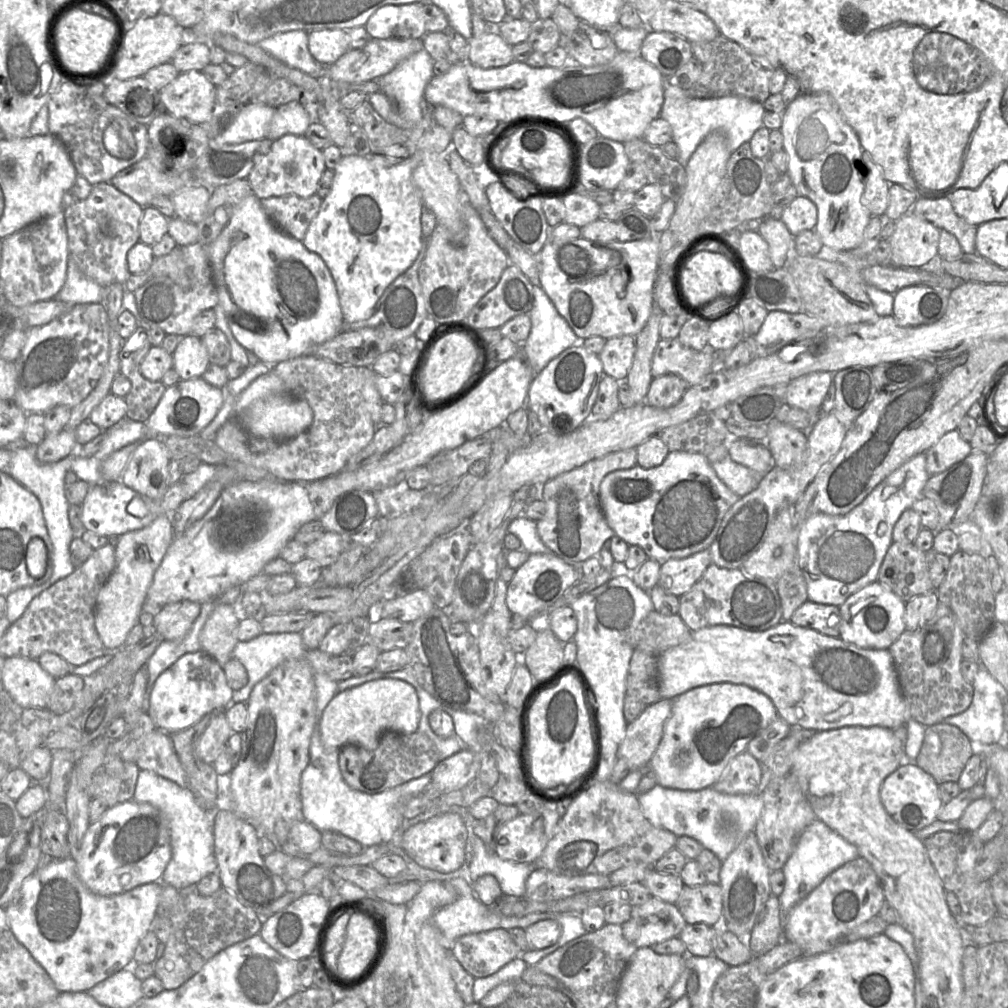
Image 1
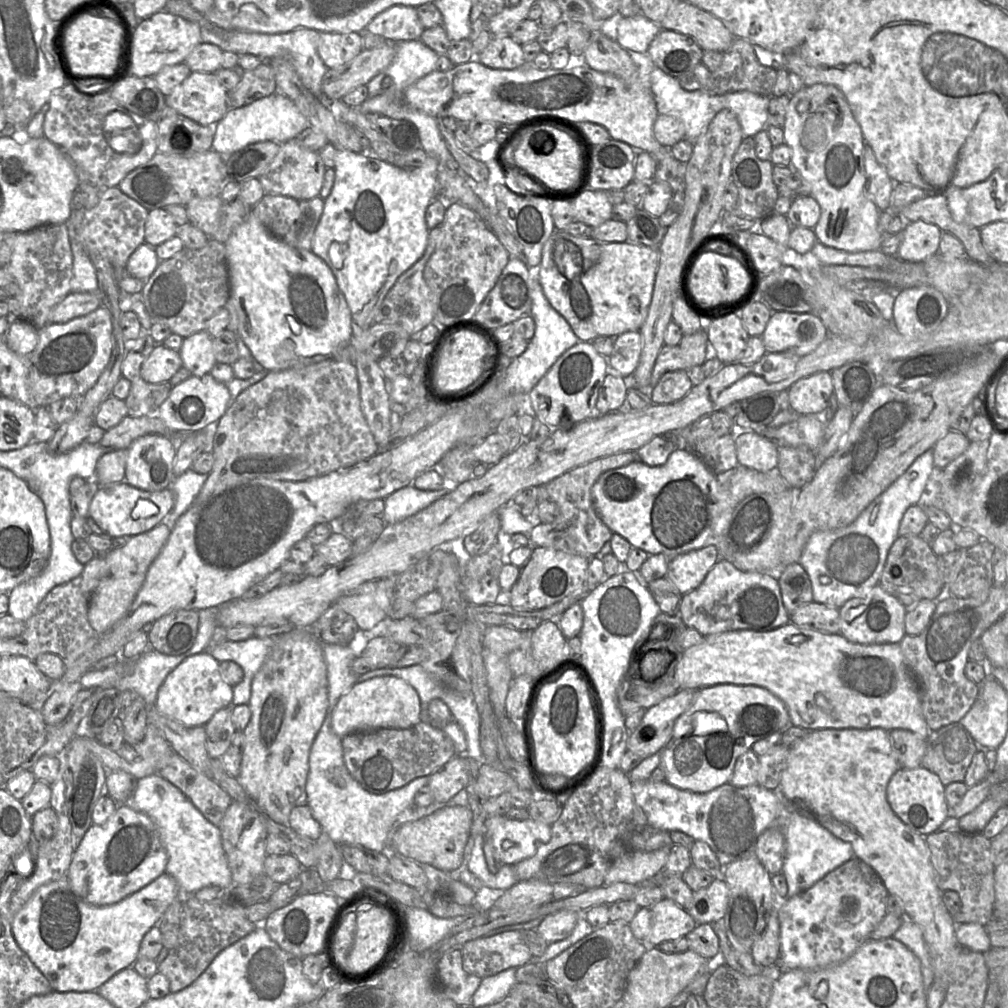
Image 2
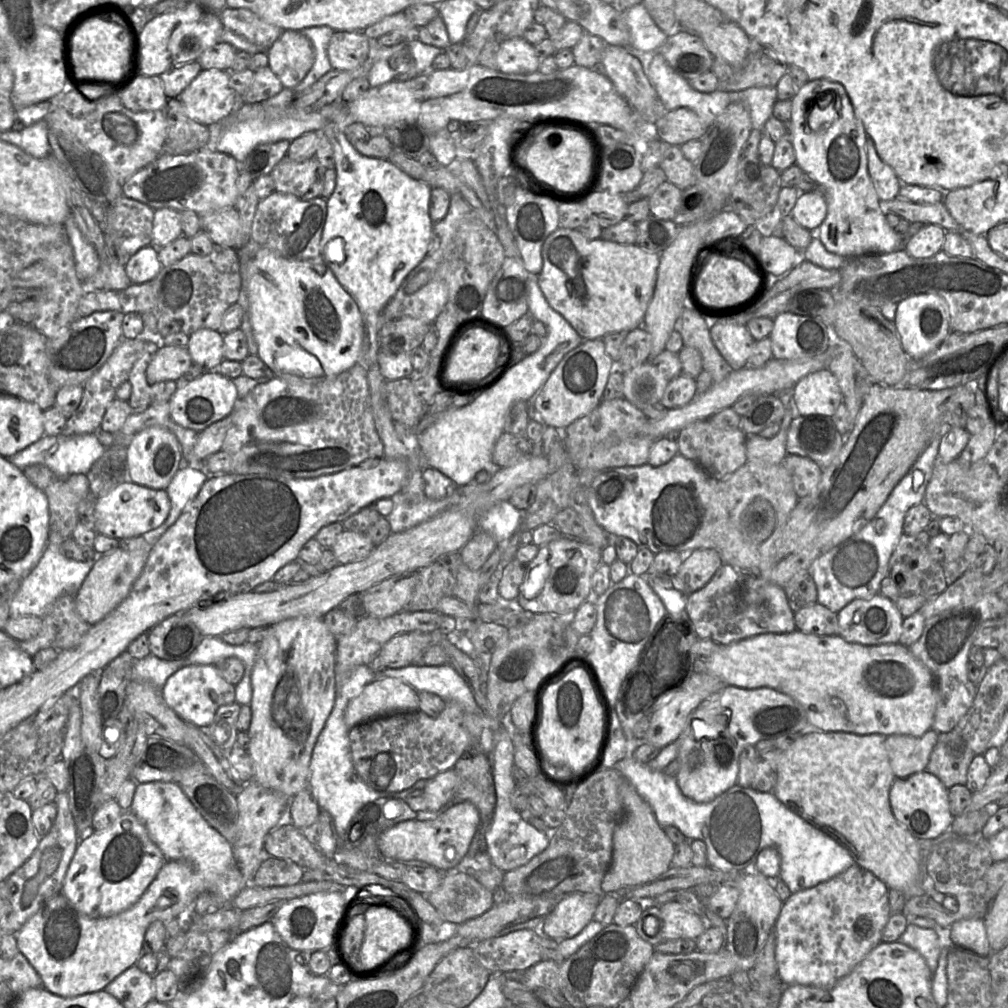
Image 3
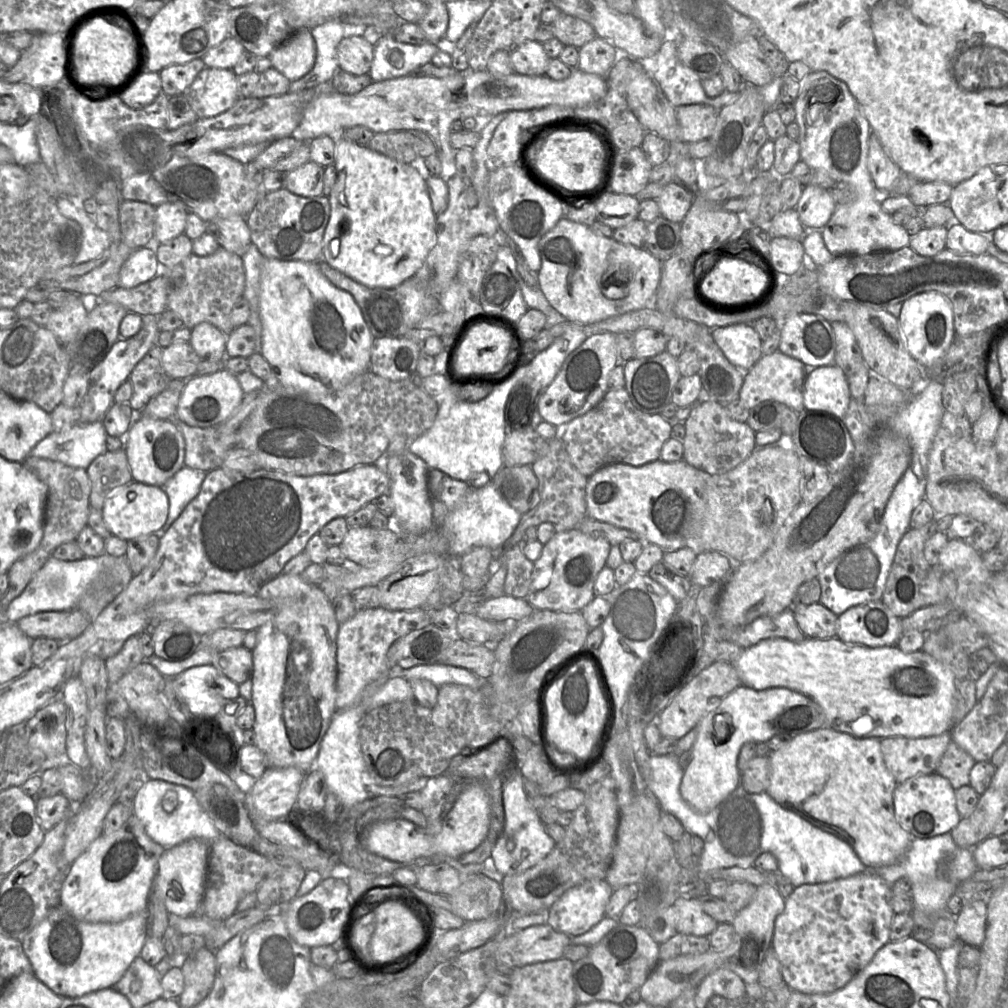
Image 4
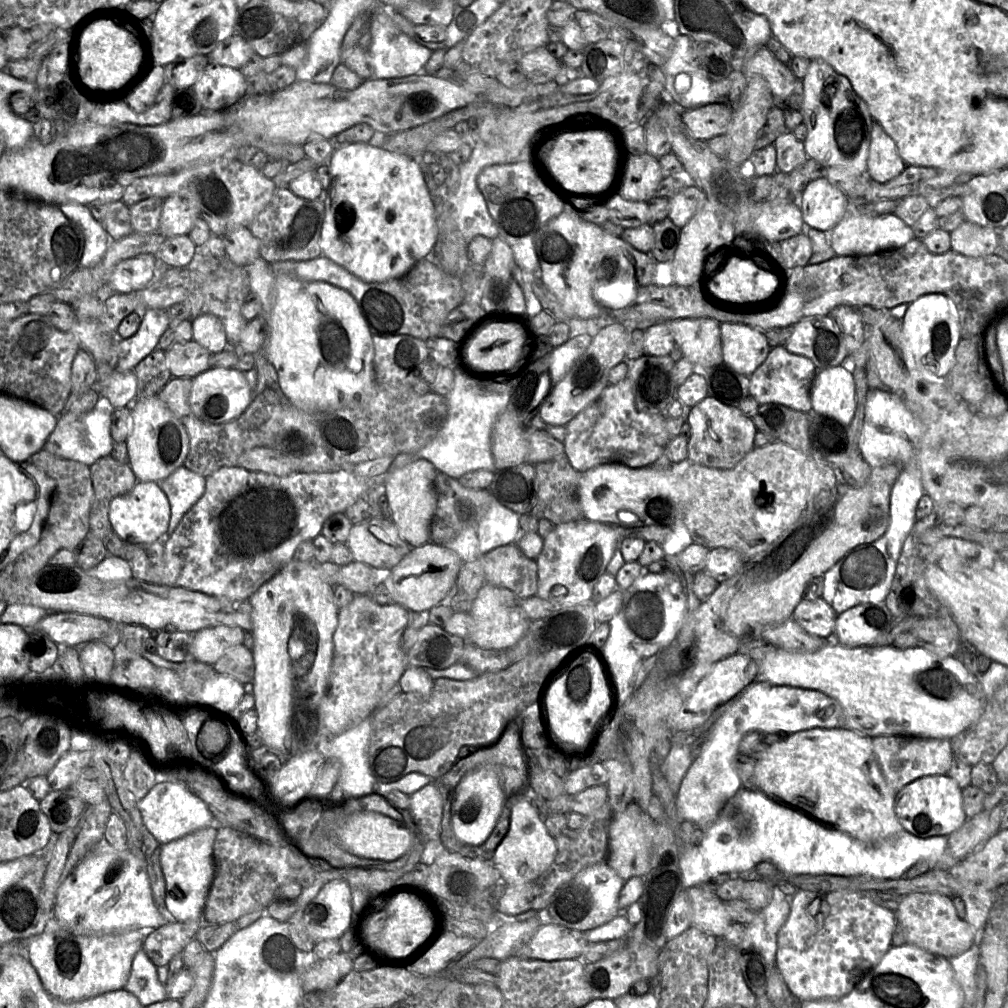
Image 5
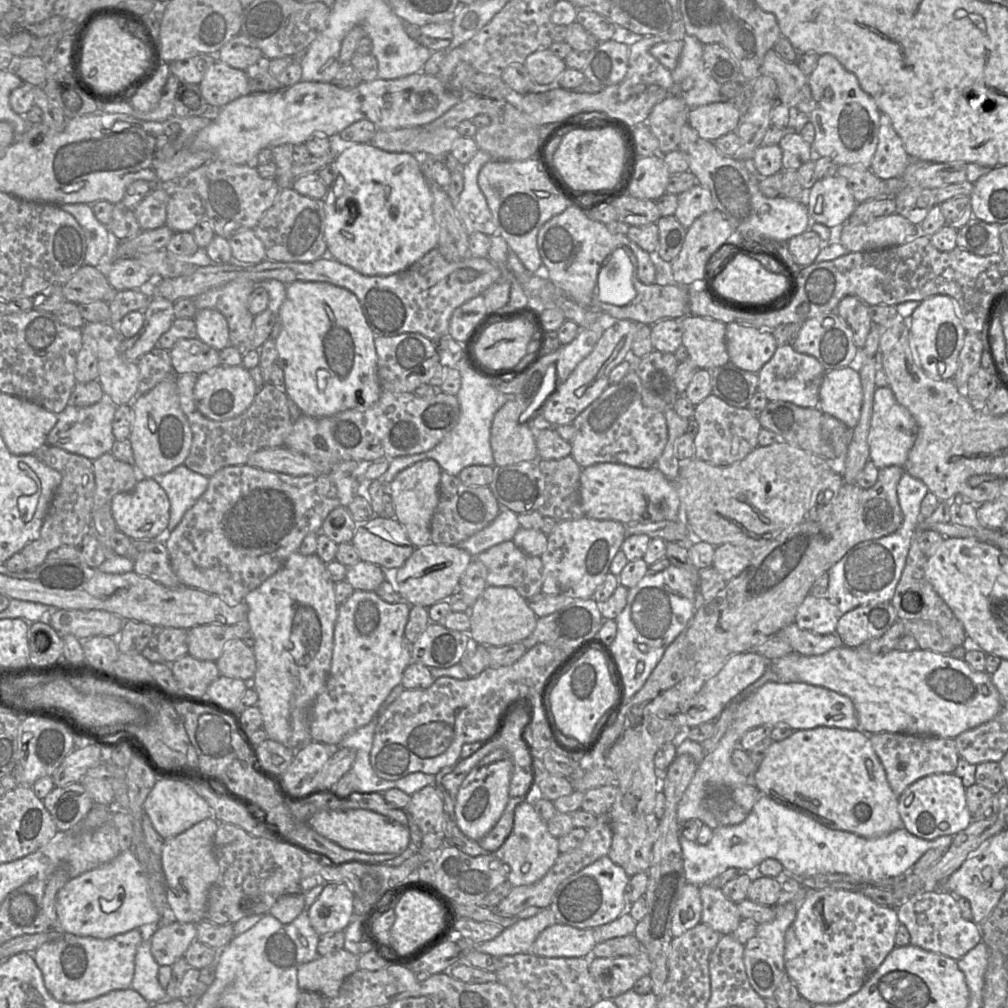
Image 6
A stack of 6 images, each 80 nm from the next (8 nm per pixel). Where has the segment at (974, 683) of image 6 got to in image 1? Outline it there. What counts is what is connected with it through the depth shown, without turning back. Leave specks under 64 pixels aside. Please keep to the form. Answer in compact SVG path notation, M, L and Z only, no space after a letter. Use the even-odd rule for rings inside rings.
M790 621L765 631L748 631L739 627L716 625L693 631L690 639L667 649L657 657L658 686L661 699L674 699L699 686L730 682L744 684L768 696L779 717L791 727L814 731L844 726L883 726L907 728L904 745L906 760L915 761L923 743L926 727L911 718L902 696L893 658L888 649L860 648L838 637L814 629L799 627Z

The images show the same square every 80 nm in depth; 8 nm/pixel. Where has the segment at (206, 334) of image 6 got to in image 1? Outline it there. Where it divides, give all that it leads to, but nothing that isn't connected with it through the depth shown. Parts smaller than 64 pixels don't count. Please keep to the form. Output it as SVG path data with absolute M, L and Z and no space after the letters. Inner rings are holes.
M195 335L184 336L172 357L173 369L178 373L180 380L201 377L211 364L201 338Z

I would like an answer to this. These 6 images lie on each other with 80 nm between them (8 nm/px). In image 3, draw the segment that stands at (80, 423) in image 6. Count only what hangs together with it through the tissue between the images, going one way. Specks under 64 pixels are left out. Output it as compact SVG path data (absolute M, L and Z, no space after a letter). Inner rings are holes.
M94 433L44 435L35 443L7 459L21 470L24 470L29 465L42 464L48 467L57 477L65 478L72 474L86 475L93 463L103 455L105 450L106 447L99 442Z

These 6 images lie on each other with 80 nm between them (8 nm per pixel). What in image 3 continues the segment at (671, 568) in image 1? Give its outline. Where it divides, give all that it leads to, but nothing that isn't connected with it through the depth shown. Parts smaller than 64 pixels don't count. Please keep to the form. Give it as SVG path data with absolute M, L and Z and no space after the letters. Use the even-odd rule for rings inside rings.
M712 548L696 549L685 554L676 577L681 581L681 591L689 595L704 587L722 566L723 560Z

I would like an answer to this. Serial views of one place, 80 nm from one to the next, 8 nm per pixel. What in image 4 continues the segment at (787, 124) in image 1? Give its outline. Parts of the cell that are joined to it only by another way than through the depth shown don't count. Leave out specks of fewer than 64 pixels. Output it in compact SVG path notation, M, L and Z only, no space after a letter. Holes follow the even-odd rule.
M811 71L803 80L800 81L800 93L797 98L797 100L794 103L794 109L796 113L796 120L795 122L798 124L800 129L800 137L798 139L798 143L800 144L801 136L804 138L803 141L803 158L804 162L813 170L813 171L820 171L824 174L828 175L830 178L834 179L835 181L845 182L847 183L851 190L852 190L852 199L844 202L844 203L838 203L836 206L836 209L834 213L832 214L830 220L828 221L827 225L822 229L822 236L824 239L824 243L827 247L827 249L834 255L865 255L870 254L872 252L878 252L878 251L892 251L892 250L898 250L900 248L903 248L905 246L909 245L909 241L911 239L911 236L908 234L906 229L902 225L897 225L892 221L891 215L885 213L880 206L881 203L881 193L877 190L875 187L873 180L871 178L871 175L868 170L867 166L867 159L868 159L868 140L870 137L870 134L872 133L872 128L866 119L866 117L863 115L862 110L850 92L847 84L831 74L829 74L826 71Z

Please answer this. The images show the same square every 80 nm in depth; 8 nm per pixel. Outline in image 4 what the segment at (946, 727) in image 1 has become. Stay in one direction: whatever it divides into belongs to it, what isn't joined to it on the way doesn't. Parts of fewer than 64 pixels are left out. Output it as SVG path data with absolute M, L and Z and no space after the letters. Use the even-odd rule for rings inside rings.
M950 741L935 773L949 780L953 789L969 784L969 774L976 761L955 742Z

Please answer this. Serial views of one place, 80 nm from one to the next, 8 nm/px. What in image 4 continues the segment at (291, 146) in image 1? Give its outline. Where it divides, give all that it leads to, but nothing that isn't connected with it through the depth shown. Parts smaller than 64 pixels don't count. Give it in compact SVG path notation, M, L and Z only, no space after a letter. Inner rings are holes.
M312 161L284 173L283 186L286 190L302 197L316 197L323 193L324 168Z

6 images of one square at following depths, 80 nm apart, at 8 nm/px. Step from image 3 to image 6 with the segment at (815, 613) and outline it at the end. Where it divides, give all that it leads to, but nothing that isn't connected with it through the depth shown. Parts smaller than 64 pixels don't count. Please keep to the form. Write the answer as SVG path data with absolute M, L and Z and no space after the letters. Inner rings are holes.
M808 594L797 609L795 624L800 629L815 634L833 634L840 616L842 615L836 606L832 605L826 597L814 597Z

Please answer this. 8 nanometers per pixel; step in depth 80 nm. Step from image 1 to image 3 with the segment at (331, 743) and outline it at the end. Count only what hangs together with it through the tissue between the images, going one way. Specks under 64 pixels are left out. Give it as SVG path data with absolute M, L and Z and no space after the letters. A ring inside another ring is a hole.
M388 677L368 684L362 693L353 698L347 705L344 721L349 729L375 718L387 716L397 712L410 712L419 709L416 690L401 679Z

